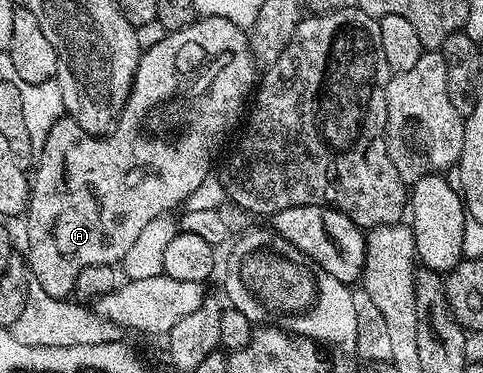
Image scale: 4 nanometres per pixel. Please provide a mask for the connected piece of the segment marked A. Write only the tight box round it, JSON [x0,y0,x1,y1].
[24,16,259,300]

